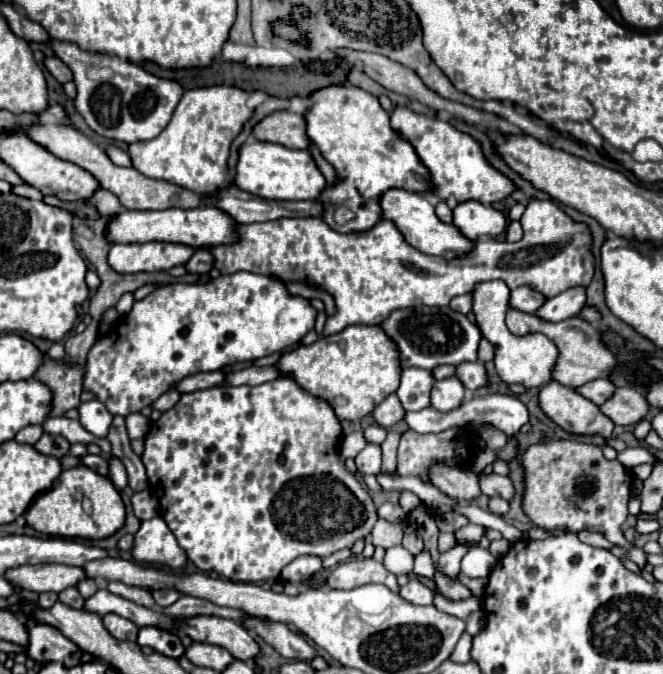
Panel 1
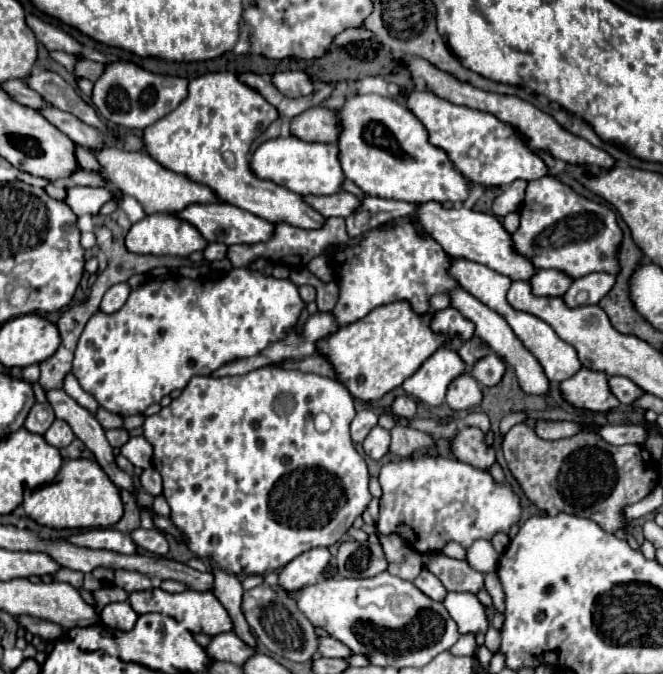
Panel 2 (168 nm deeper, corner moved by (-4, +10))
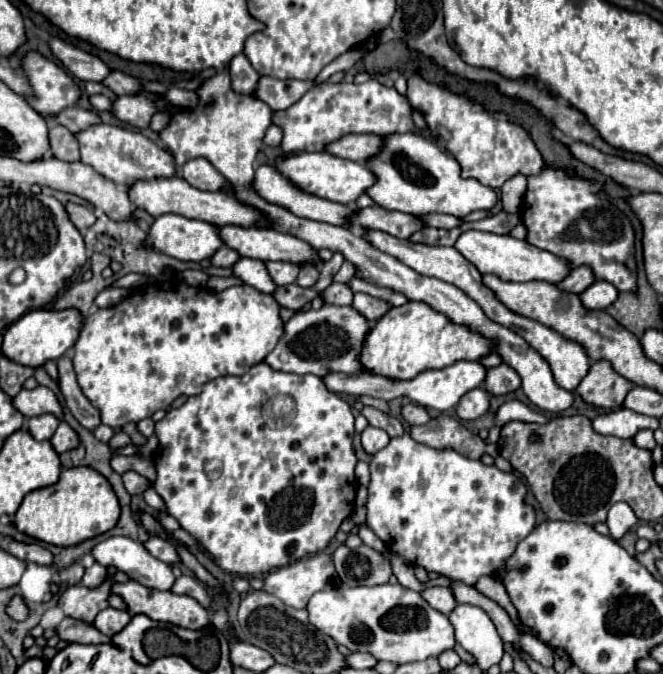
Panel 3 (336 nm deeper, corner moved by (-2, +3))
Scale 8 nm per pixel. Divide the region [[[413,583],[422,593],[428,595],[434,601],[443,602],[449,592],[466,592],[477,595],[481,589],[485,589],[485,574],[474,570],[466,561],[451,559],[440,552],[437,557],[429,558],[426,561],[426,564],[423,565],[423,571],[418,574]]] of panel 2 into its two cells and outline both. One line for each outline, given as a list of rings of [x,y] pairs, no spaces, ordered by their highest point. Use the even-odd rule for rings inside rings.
[[[441,552],[437,557],[429,558],[423,569],[436,575],[449,592],[477,595],[481,589],[485,589],[485,574],[474,570],[468,562],[451,559]]]
[[[423,569],[423,571],[418,574],[418,577],[416,577],[413,583],[422,593],[431,597],[434,601],[443,602],[446,594],[449,593],[444,585],[442,585],[442,581],[440,581],[436,575],[430,573],[430,571],[426,571],[426,569]]]

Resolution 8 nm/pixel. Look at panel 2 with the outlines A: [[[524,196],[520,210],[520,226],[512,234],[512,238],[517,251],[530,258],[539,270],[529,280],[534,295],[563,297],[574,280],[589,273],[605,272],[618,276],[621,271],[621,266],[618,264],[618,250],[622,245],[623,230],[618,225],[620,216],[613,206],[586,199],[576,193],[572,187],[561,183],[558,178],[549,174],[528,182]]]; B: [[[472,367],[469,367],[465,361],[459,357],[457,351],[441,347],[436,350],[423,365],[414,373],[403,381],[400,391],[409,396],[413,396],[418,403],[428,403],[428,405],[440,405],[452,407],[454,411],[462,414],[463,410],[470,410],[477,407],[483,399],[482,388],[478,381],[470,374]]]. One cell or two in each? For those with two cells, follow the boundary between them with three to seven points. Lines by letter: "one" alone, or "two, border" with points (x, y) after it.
A: two, border (539, 270), (542, 268), (555, 268), (562, 270), (575, 279)
B: two, border (469, 373), (466, 371), (460, 374), (447, 387), (444, 397), (445, 404)

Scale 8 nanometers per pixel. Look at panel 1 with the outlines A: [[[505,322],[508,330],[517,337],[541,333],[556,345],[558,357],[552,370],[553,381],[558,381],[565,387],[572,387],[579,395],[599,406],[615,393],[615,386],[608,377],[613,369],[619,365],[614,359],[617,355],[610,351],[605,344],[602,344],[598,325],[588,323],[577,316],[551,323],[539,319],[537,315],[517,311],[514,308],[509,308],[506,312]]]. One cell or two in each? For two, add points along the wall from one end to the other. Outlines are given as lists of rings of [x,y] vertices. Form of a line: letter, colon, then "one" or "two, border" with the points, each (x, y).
A: two, border (607, 378), (593, 378), (573, 388)

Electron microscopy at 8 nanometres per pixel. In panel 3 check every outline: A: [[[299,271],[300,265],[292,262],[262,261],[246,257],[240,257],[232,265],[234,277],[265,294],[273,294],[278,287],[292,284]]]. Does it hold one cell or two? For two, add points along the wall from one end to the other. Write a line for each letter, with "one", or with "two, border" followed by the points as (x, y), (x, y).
A: two, border (265, 261), (267, 273), (278, 286)

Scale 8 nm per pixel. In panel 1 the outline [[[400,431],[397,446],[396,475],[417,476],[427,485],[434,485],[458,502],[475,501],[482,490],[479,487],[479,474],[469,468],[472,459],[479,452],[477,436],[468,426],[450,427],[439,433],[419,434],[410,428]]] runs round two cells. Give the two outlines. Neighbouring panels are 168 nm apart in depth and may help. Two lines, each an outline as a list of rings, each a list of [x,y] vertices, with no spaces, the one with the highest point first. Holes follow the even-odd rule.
[[[468,426],[450,427],[439,433],[419,434],[410,428],[400,431],[399,446],[397,446],[396,475],[417,476],[427,485],[431,485],[431,469],[435,465],[446,464],[450,467],[469,468],[472,459],[479,452],[477,436]]]
[[[446,464],[433,466],[431,485],[458,502],[475,501],[482,495],[479,487],[479,474],[461,466],[450,467]]]

